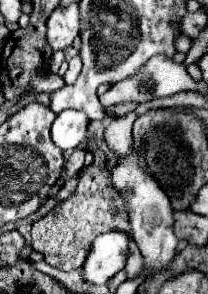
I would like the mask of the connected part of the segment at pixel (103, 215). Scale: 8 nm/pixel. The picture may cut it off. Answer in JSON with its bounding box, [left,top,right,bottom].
[31,154,129,272]

